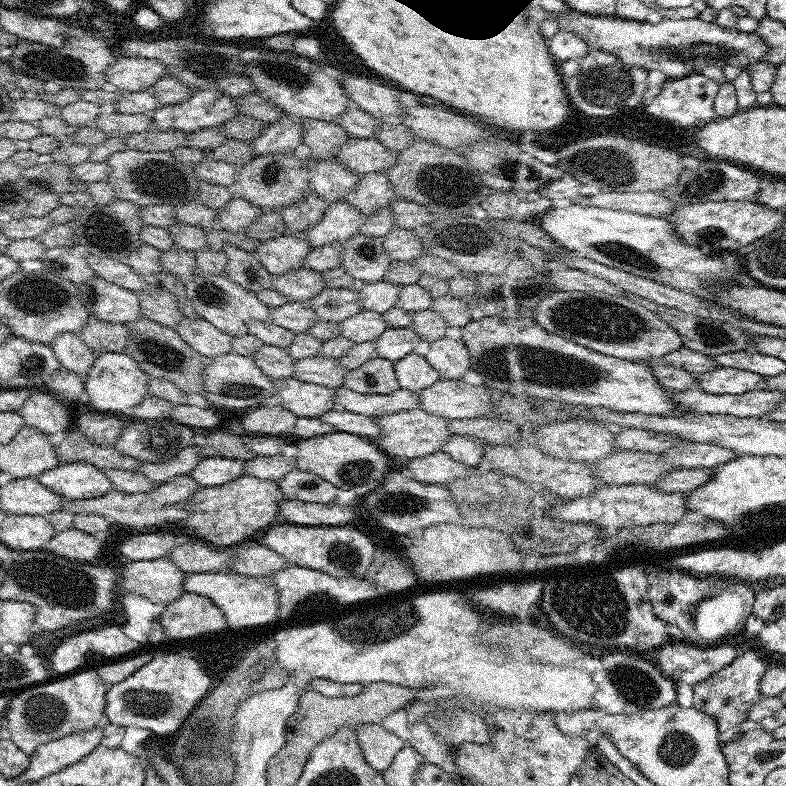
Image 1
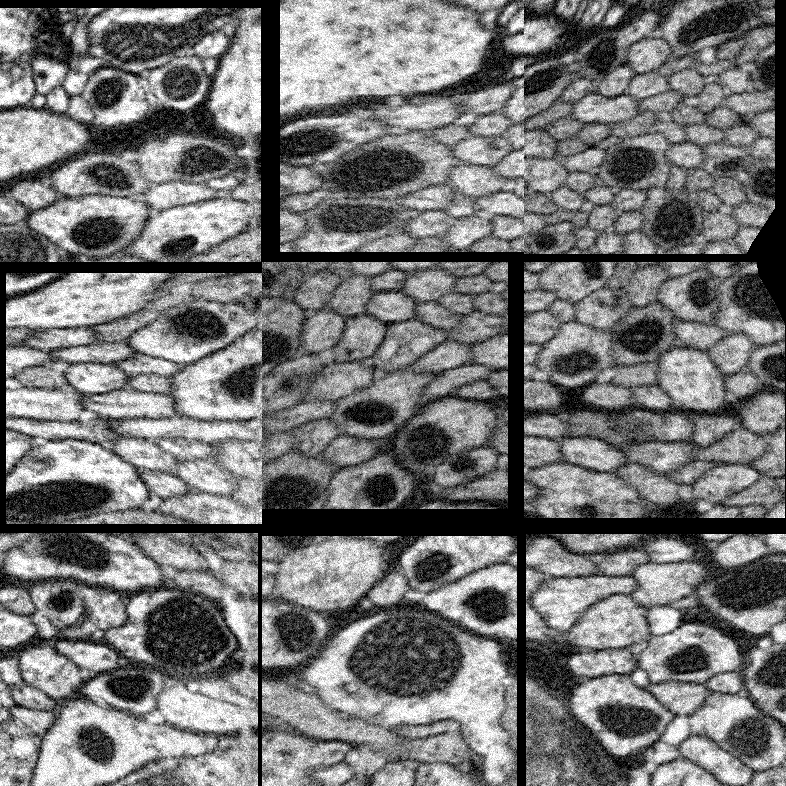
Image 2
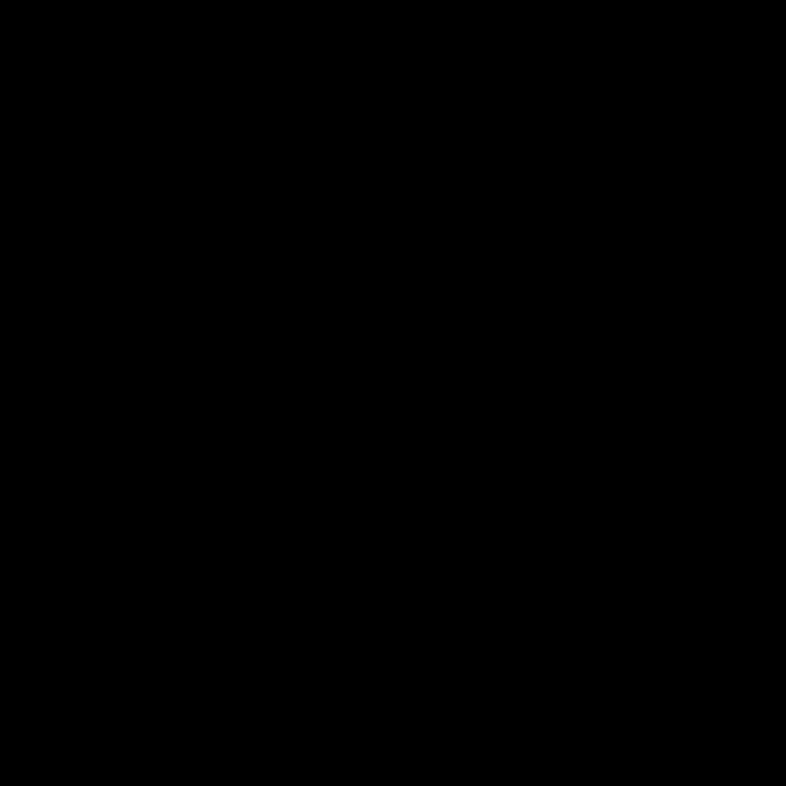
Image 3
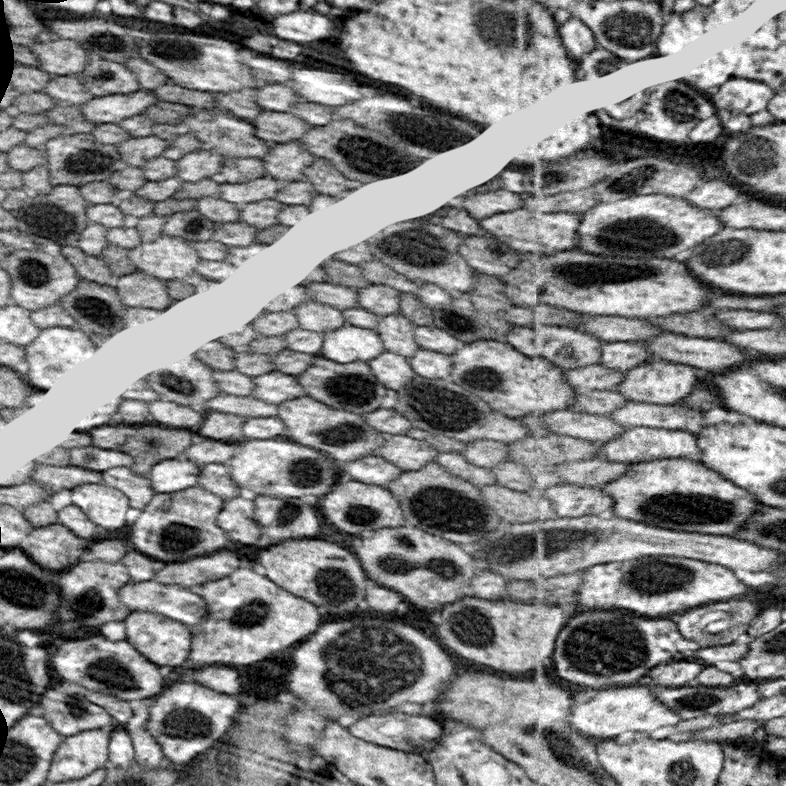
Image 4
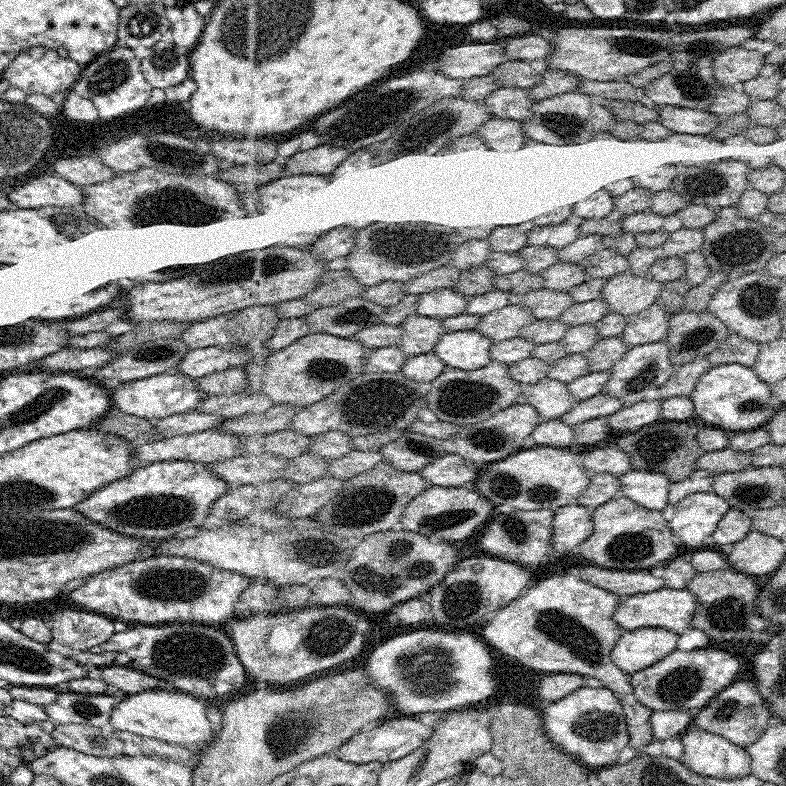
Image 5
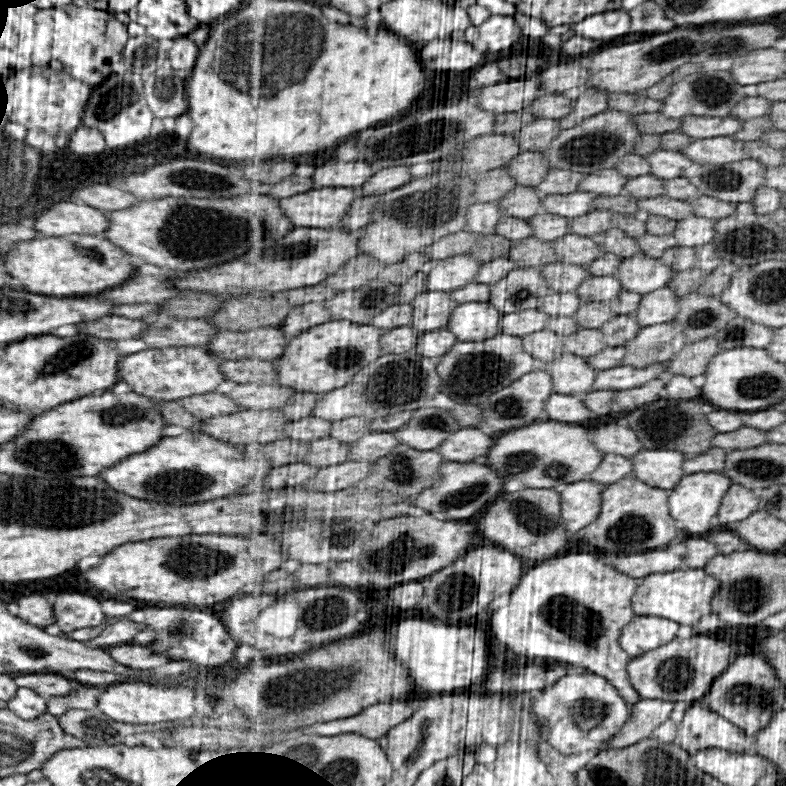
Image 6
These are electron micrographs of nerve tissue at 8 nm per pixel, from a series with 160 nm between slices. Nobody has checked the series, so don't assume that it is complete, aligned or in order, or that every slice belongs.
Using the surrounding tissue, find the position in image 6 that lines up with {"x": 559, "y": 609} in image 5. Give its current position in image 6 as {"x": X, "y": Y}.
{"x": 556, "y": 593}

